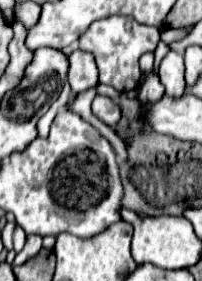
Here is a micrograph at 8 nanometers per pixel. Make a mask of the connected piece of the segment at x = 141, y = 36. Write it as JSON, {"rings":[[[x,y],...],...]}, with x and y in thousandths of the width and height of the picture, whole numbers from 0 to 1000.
{"rings":[[[554,57],[515,71],[475,71],[386,142],[396,178],[455,185],[475,206],[475,235],[495,256],[495,292],[564,306],[594,327],[644,327],[693,299],[693,199],[772,178],[772,149],[792,149],[792,107],[772,93],[723,93],[673,78],[653,57]]]}

